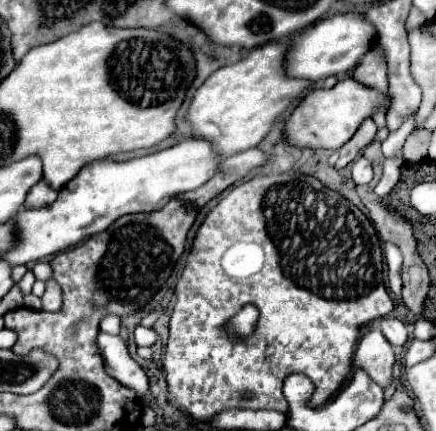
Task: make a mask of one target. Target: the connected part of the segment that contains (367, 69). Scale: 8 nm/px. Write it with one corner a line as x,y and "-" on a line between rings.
376,47
370,53
366,53
364,59
356,65
352,77
364,85
378,89
378,91
388,91
386,57
382,57
382,47

